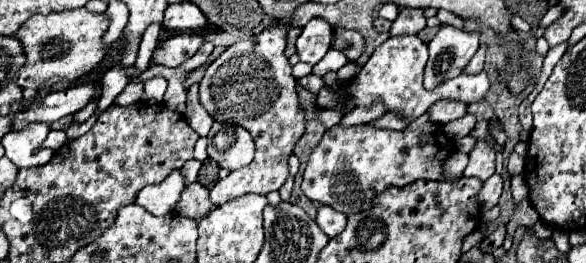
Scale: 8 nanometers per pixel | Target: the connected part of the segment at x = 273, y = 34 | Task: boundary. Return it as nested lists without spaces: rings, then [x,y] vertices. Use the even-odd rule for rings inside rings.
[[[271,26],[269,30],[263,30],[259,36],[251,40],[241,40],[233,46],[229,46],[205,72],[201,84],[199,84],[199,100],[205,106],[205,110],[213,116],[213,120],[227,122],[227,124],[239,124],[245,130],[251,132],[257,144],[255,158],[249,166],[243,166],[241,170],[231,172],[223,180],[219,180],[211,190],[211,200],[215,206],[227,204],[239,196],[245,196],[249,192],[255,194],[269,194],[273,190],[279,190],[285,180],[289,178],[289,156],[293,154],[295,144],[305,132],[305,112],[299,104],[297,96],[297,80],[293,78],[293,70],[289,64],[289,58],[285,56],[285,34],[287,26]]]

